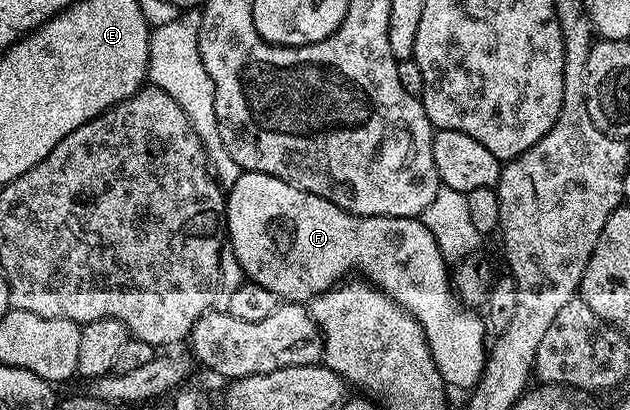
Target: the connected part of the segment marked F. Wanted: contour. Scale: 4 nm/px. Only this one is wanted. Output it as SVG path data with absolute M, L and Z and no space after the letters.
M245 171L240 175L240 179L236 179L234 185L229 186L226 193L226 216L224 218L224 233L228 238L228 247L236 255L236 259L240 263L243 274L249 280L260 283L260 287L268 287L268 291L272 291L279 299L286 303L309 303L315 297L326 293L334 288L347 276L349 269L359 269L363 278L369 279L379 289L383 289L388 296L395 301L400 307L404 307L404 311L408 311L420 323L420 327L426 336L426 342L430 348L432 359L436 363L436 367L444 371L444 381L447 386L455 385L458 389L473 390L482 372L486 366L486 355L488 352L488 329L484 324L483 318L478 317L473 308L467 307L456 296L456 290L452 284L452 273L446 262L440 255L440 247L436 247L436 239L432 239L432 231L428 231L428 227L424 227L424 223L417 217L356 217L354 214L344 211L340 207L336 207L336 203L332 203L328 199L324 199L320 195L312 195L308 191L304 191L300 187L292 187L292 183L284 183L284 179L276 179L272 175L264 175L263 173L247 173Z

